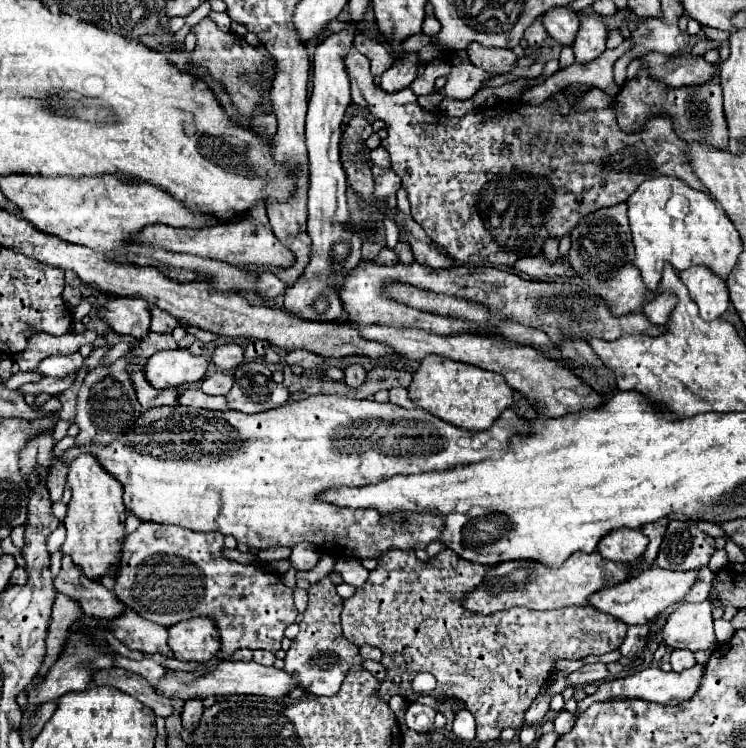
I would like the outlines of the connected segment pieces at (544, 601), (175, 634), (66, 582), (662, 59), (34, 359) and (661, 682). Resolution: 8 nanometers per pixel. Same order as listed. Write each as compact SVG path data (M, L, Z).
M574 552L562 568L552 570L532 560L514 560L514 562L502 562L496 568L488 570L482 584L474 588L474 592L464 594L462 606L470 612L478 614L494 614L498 610L508 610L512 606L526 606L532 610L554 610L564 606L584 606L588 604L588 596L624 582L628 578L628 572L624 570L624 564L620 562L608 562L600 554L592 552Z
M192 618L168 628L168 646L176 660L208 662L220 648L220 636L212 618Z
M68 556L62 558L62 570L54 578L54 588L60 594L72 596L72 600L76 600L80 604L80 608L86 616L112 620L112 618L120 616L126 608L110 590L106 590L104 586L82 576L80 570L72 564L72 560Z
M678 52L676 56L664 56L664 54L648 54L644 58L636 58L628 64L628 80L632 80L642 62L648 62L650 76L666 82L670 88L680 86L696 86L704 84L708 78L714 76L714 66L704 60L704 56L690 54L690 52Z
M84 330L80 334L62 334L62 336L50 336L50 334L36 334L30 338L28 349L20 353L15 362L22 372L34 372L36 364L42 358L56 356L56 354L70 354L80 350L84 344L92 344L96 340L96 330Z
M696 664L690 670L684 670L680 674L676 672L662 672L660 668L646 668L638 674L626 676L626 678L616 678L616 680L606 680L598 686L598 690L592 696L586 696L584 700L578 702L578 714L584 712L590 704L594 702L606 702L606 700L614 700L614 698L642 698L642 700L650 700L650 702L660 702L660 704L670 704L676 706L688 698L692 698L700 686L700 680L704 676L704 666Z

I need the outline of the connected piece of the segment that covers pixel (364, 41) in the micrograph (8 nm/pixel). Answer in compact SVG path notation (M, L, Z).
M362 32L356 34L356 40L354 40L354 46L358 52L362 52L370 64L372 64L372 74L374 76L380 76L382 72L386 72L392 64L394 64L394 56L388 52L388 48L376 40L376 38L370 38Z

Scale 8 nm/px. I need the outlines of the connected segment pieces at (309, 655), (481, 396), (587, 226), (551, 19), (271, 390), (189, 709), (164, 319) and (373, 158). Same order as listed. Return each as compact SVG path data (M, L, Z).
M326 576L320 582L310 586L308 590L310 602L304 612L304 620L300 622L300 632L292 640L292 648L286 652L284 672L296 674L298 686L314 696L334 696L342 686L344 676L356 664L362 664L362 656L358 646L344 638L340 628L340 612L342 612L342 598L336 594L336 586Z
M428 356L420 362L420 368L412 376L412 384L408 388L408 396L416 402L418 408L444 418L444 422L452 426L462 426L464 430L488 430L494 420L512 404L514 390L506 384L506 380L472 364L454 362L442 356Z
M622 202L618 206L602 208L582 218L582 222L572 230L572 248L568 252L568 260L572 268L580 272L582 280L588 284L588 288L594 294L598 294L610 304L612 314L616 316L642 312L648 294L640 278L640 272L632 266L634 246L632 246L626 210L628 206L626 202Z
M552 8L542 16L544 28L552 40L560 46L572 46L576 40L576 32L580 28L580 18L576 12L568 8Z
M244 362L234 370L234 386L226 394L228 406L238 412L262 412L286 404L290 398L284 384L272 380L266 364Z
M188 700L182 710L182 726L192 732L192 728L196 728L196 724L200 724L202 710L204 710L202 700Z
M150 306L152 312L152 322L150 322L150 332L158 332L158 334L170 334L174 330L174 326L178 324L178 320L174 316L170 316L168 312L156 308L156 306Z
M382 146L370 150L370 162L372 162L372 164L378 164L378 166L382 166L382 168L390 168L388 152L386 152Z

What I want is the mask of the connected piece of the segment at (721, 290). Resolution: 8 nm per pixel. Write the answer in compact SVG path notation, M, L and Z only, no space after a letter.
M694 266L682 270L678 276L690 288L690 298L698 304L704 320L716 320L726 312L730 304L728 288L710 268Z

